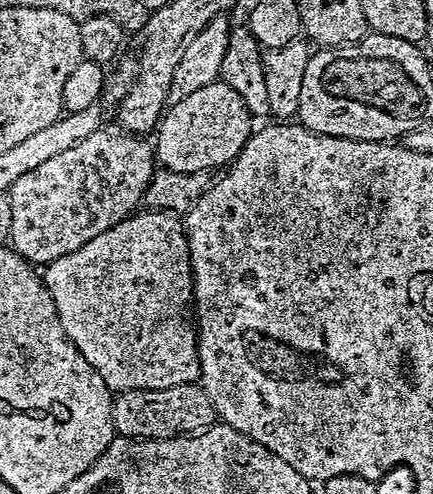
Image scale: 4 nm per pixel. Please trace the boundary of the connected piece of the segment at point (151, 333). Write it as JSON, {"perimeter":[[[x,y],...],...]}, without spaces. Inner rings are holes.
{"perimeter":[[[153,211],[135,212],[126,220],[115,223],[108,231],[96,235],[96,239],[79,245],[77,249],[50,262],[44,269],[44,284],[56,307],[56,315],[62,324],[62,332],[78,348],[80,355],[84,355],[84,359],[88,359],[88,363],[98,372],[100,379],[104,379],[104,383],[111,391],[163,389],[177,385],[192,385],[201,378],[202,372],[198,362],[198,335],[195,322],[192,320],[194,276],[190,270],[190,248],[186,242],[183,222],[177,216]]]}

